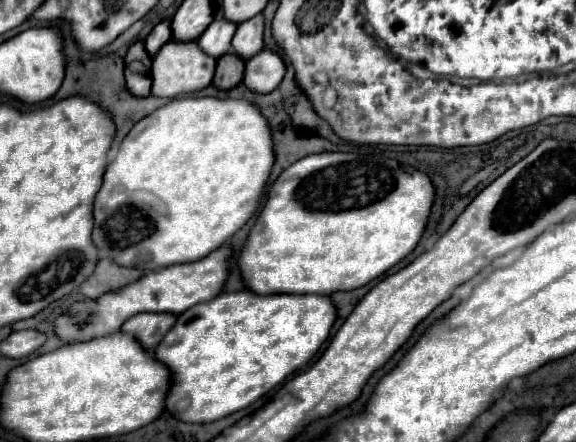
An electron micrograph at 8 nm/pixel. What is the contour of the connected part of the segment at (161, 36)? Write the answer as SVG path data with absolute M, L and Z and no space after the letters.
M163 20L163 22L159 22L159 24L151 30L151 34L147 36L147 40L145 40L147 52L153 56L169 38L171 38L171 20Z

